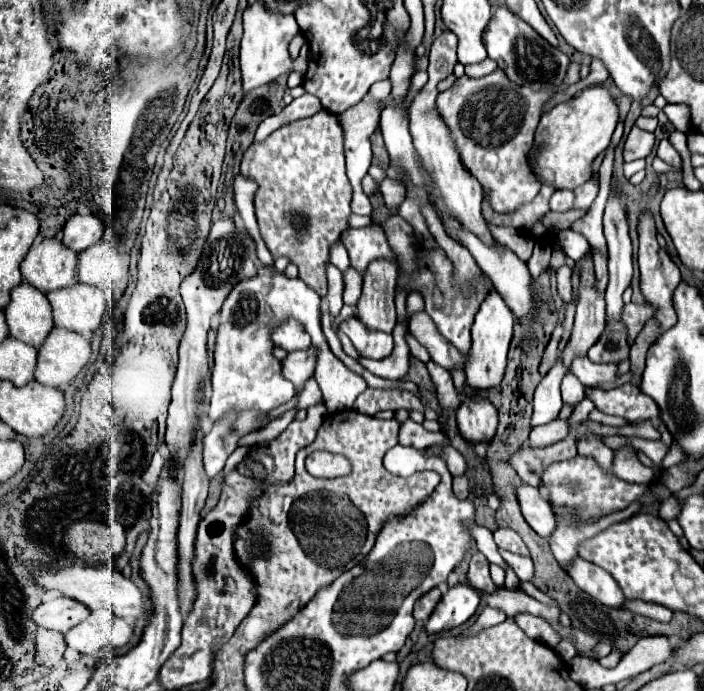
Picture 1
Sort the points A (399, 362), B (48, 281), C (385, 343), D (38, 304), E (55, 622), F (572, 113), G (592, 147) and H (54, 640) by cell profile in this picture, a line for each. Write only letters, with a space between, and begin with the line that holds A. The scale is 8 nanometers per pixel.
A
B
C
D
E
F G
H

